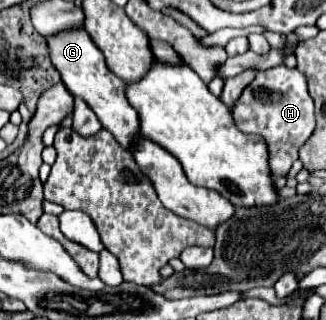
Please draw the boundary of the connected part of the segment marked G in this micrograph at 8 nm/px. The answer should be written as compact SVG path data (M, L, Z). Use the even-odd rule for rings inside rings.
M72 28L72 30L66 30L66 32L54 34L54 36L46 36L46 42L48 42L52 66L60 72L62 82L68 88L68 92L72 96L84 98L86 104L94 110L94 114L102 122L102 126L110 134L114 134L114 138L124 148L128 148L128 144L132 142L132 136L136 136L136 132L138 132L138 114L126 100L124 82L114 72L108 70L104 56L94 46L88 32L82 30L82 28Z

